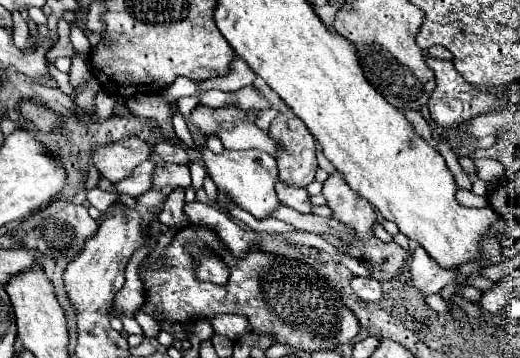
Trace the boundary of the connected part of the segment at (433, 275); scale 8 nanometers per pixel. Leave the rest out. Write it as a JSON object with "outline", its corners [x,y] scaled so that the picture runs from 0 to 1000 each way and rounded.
{"outline":[[[802,687],[794,698],[787,760],[790,760],[794,799],[810,821],[821,821],[821,827],[844,821],[848,804],[856,804],[860,793],[883,788],[883,765],[875,754],[852,754],[848,743],[829,732],[829,715],[810,687]]]}

